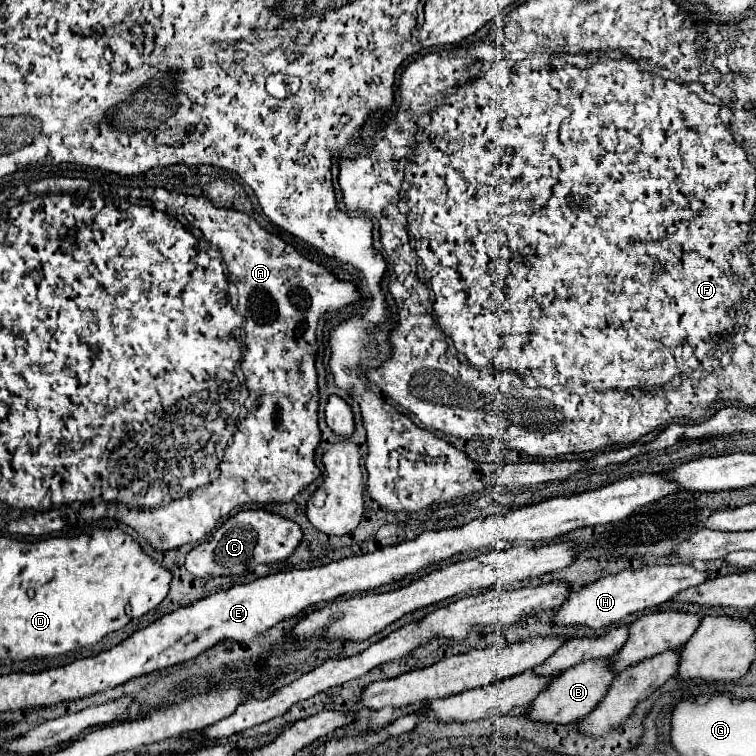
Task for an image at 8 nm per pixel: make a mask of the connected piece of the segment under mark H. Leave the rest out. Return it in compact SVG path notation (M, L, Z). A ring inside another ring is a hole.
M651 565L639 571L619 571L615 575L603 577L591 585L585 585L579 591L573 591L565 605L555 615L555 625L587 625L591 629L601 629L611 623L619 623L623 617L657 607L677 593L703 583L709 577L709 571L699 571L693 565Z

